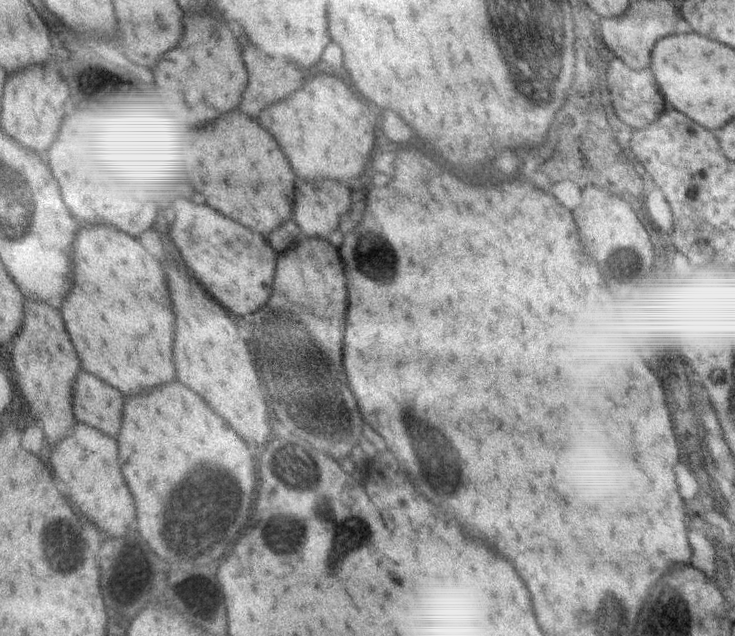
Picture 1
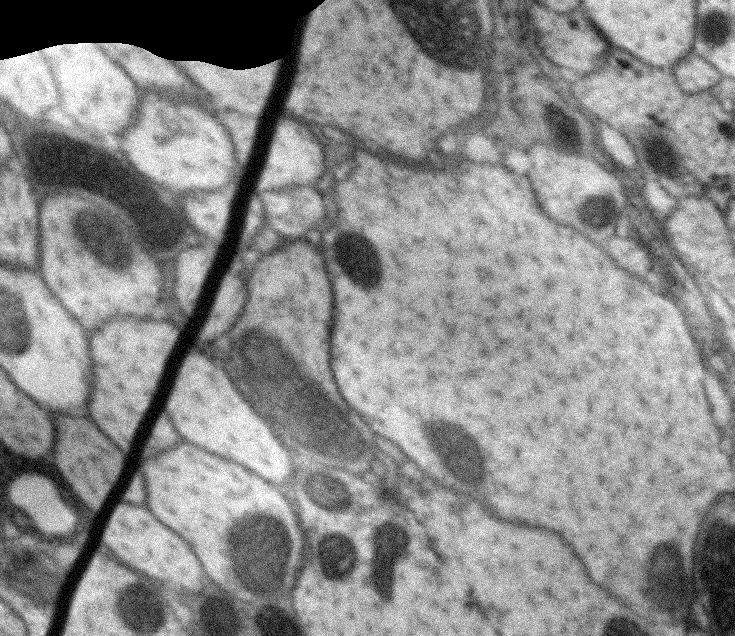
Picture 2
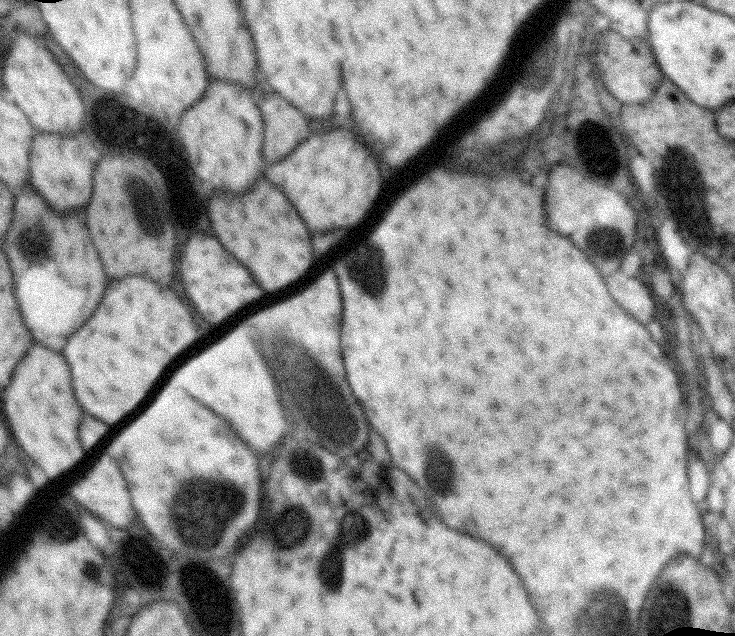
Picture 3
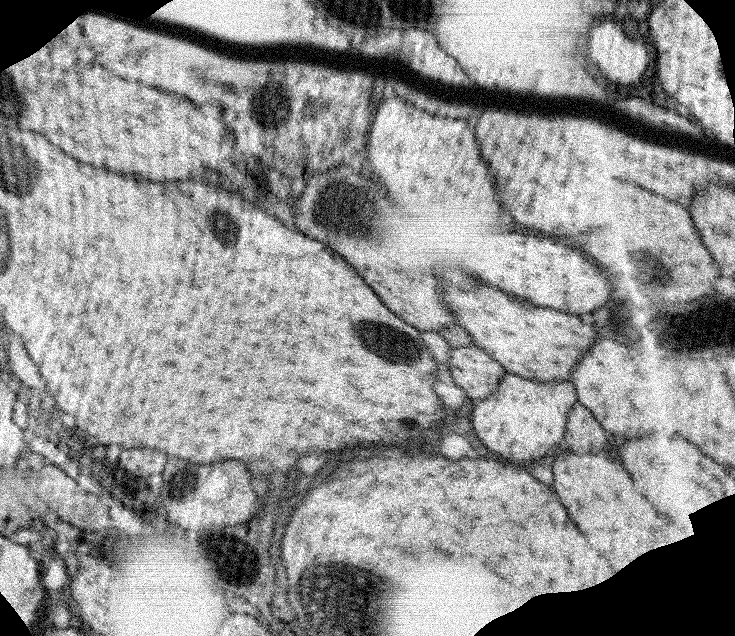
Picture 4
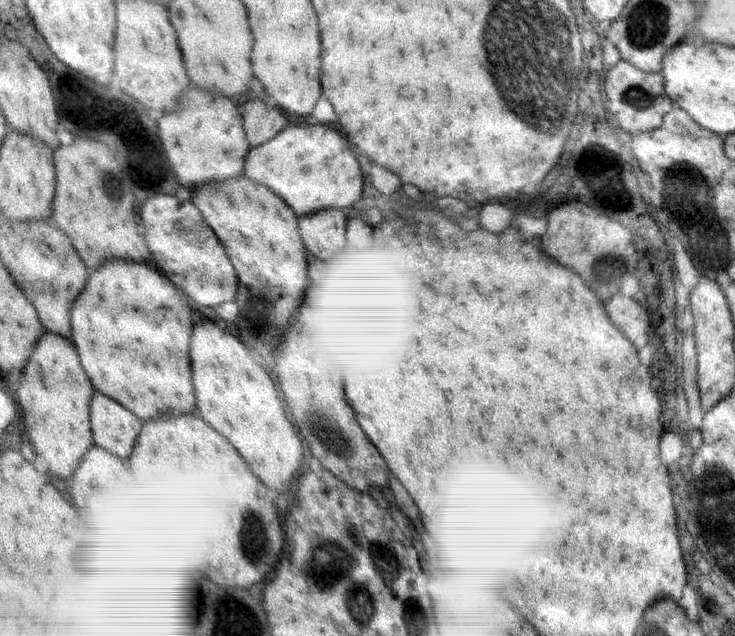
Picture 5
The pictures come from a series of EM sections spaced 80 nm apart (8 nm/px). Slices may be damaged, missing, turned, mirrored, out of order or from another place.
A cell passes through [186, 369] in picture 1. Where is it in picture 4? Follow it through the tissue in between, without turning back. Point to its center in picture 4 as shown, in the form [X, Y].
[432, 167]

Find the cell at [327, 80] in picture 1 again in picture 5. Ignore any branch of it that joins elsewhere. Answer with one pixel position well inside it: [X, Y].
[310, 164]

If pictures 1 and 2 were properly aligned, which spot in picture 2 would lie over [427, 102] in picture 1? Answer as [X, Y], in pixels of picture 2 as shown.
[357, 99]

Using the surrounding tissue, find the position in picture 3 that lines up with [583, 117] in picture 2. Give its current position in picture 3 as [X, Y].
[621, 140]

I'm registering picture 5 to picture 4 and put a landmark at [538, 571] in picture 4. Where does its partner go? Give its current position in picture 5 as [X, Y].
[376, 13]

